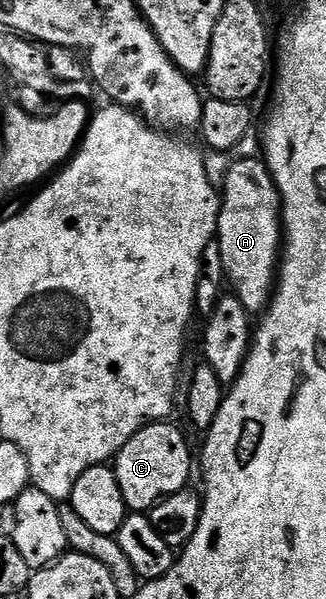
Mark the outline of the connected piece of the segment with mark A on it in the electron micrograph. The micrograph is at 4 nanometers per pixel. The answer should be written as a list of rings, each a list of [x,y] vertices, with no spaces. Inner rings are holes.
[[[241,158],[229,166],[225,174],[225,190],[220,191],[221,214],[217,218],[215,244],[221,253],[221,263],[225,269],[224,281],[233,285],[232,293],[250,312],[264,311],[275,288],[275,275],[279,270],[279,251],[283,246],[283,223],[281,204],[277,196],[277,185],[273,183],[271,172],[264,161],[257,158]]]

